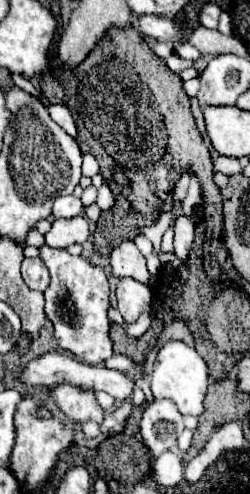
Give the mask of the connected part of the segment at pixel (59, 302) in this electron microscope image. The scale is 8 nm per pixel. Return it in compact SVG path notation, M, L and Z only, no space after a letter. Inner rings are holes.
M42 246L40 248L40 258L44 260L48 272L50 272L50 284L44 290L44 312L48 320L54 326L54 338L62 350L72 352L86 364L98 364L104 362L106 358L112 356L112 342L110 342L110 318L108 318L108 306L110 306L110 284L108 276L104 272L104 266L94 264L86 256L70 256L66 250L60 248L50 248Z

